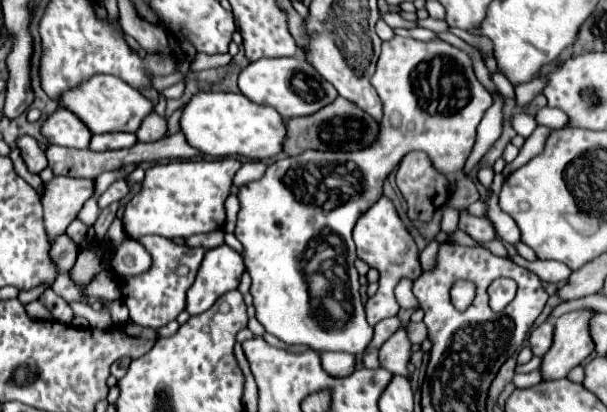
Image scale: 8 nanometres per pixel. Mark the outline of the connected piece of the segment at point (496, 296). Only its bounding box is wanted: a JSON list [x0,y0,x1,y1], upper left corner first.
[491,279,515,311]

